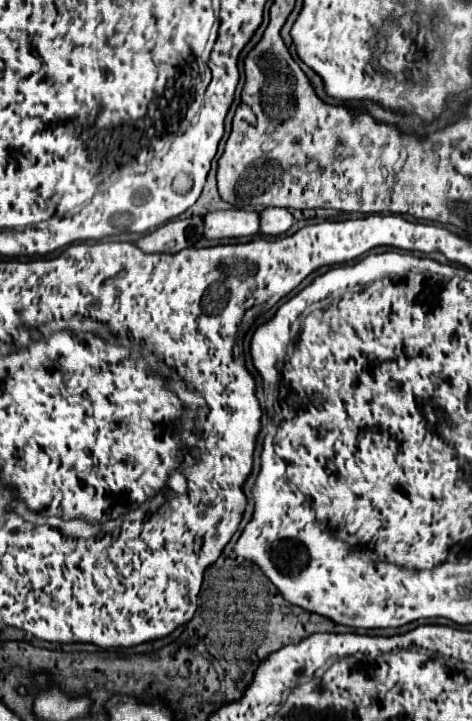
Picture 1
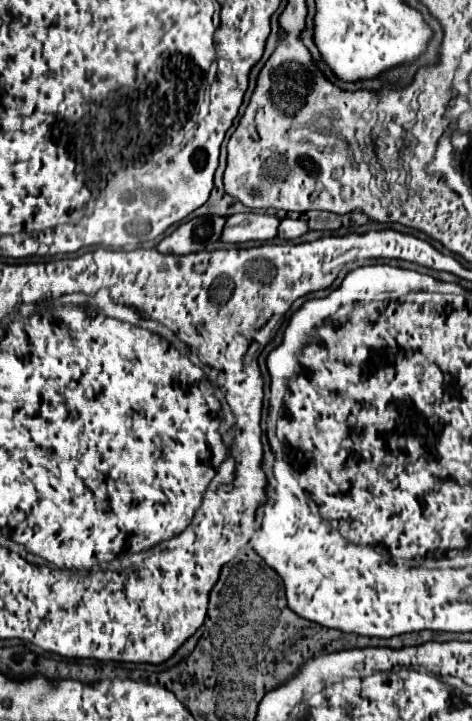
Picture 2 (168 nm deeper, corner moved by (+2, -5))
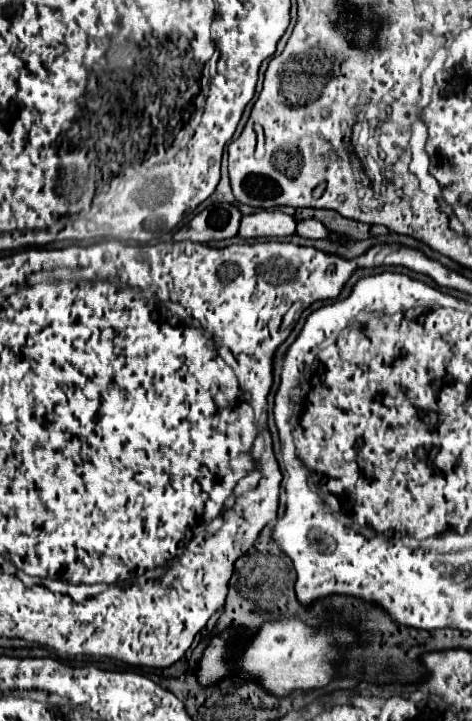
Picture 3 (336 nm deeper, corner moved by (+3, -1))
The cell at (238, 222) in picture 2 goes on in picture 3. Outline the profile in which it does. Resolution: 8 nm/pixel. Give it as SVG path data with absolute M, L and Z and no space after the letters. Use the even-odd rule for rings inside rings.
M257 211L245 215L239 225L239 237L289 237L295 233L295 219L281 211Z

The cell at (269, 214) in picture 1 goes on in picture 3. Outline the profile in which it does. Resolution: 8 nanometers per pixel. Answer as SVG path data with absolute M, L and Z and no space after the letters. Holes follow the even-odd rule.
M301 219L297 221L297 235L301 237L309 237L309 239L323 239L329 237L331 233L325 229L325 225L317 219Z

